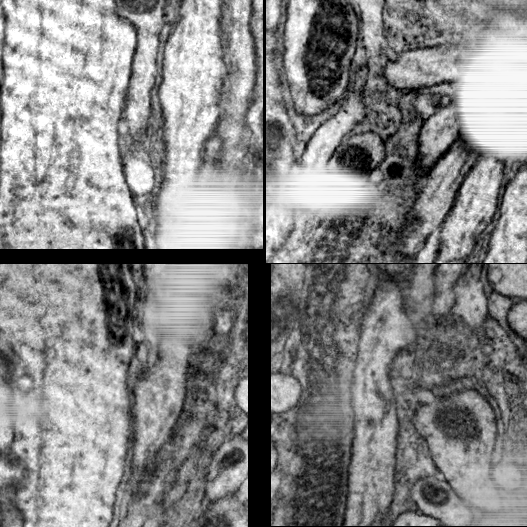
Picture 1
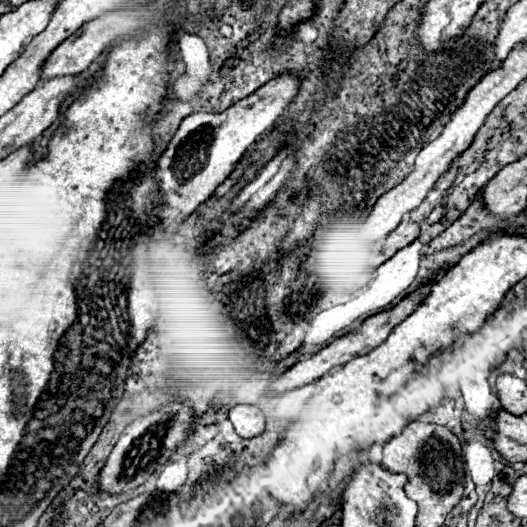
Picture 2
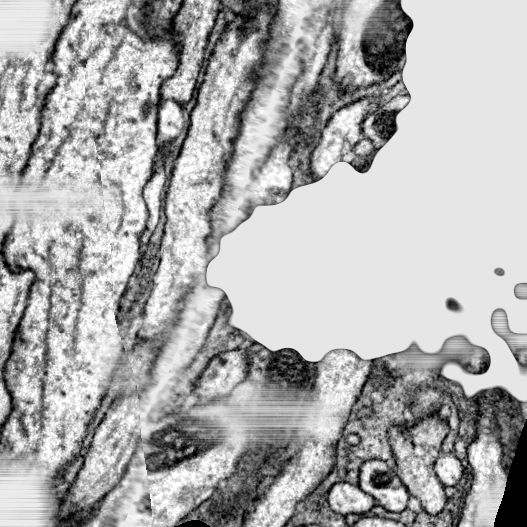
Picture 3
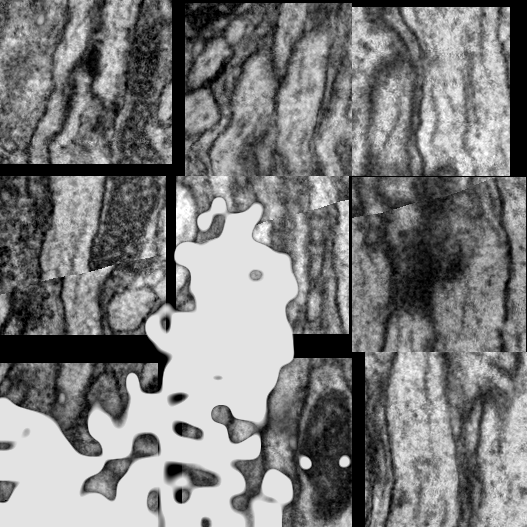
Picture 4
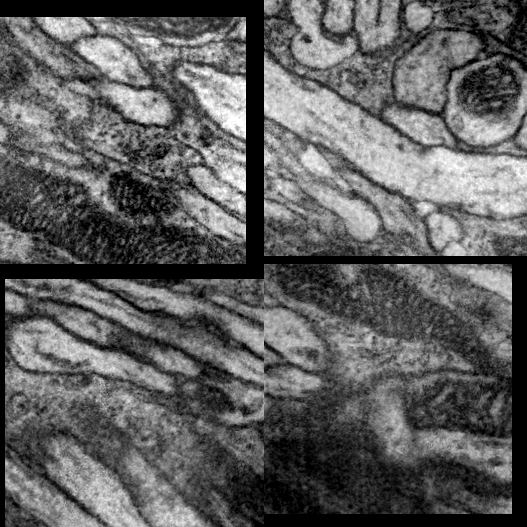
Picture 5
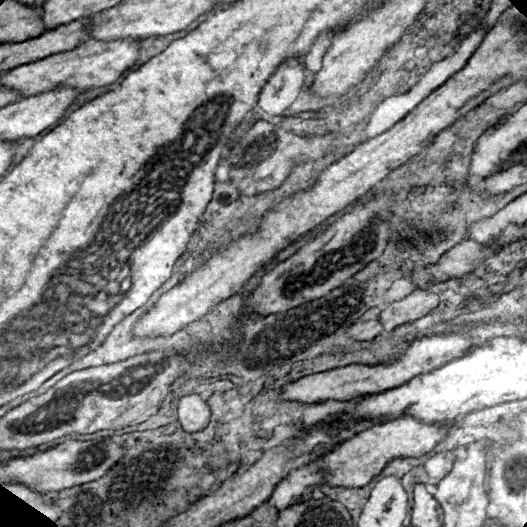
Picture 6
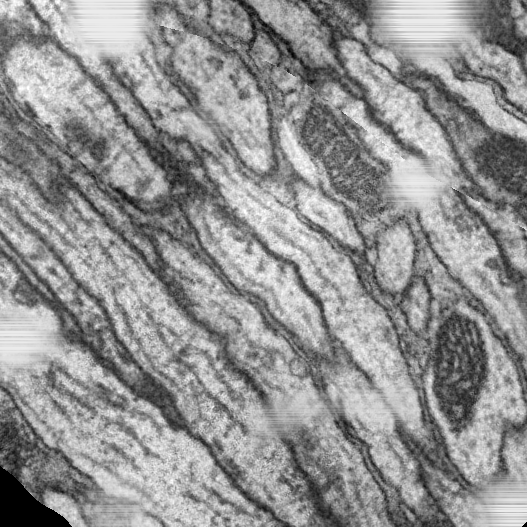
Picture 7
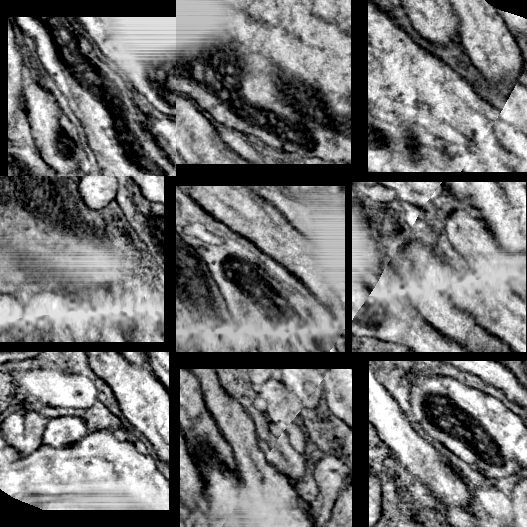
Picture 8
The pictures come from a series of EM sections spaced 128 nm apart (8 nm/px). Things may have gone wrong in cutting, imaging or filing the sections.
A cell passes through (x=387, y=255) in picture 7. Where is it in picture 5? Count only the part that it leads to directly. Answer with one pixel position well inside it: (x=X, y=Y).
(x=441, y=228)

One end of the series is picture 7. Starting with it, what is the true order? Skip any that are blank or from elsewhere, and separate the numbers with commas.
7, 4, 3, 1, 8, 6, 2, 5

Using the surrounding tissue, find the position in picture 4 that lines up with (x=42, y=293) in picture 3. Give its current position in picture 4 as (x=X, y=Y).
(x=408, y=137)

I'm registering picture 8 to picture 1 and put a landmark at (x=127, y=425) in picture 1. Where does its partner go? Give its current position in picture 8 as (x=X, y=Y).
(x=157, y=94)

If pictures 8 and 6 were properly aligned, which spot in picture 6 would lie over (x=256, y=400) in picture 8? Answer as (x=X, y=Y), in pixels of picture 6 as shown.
(x=401, y=327)

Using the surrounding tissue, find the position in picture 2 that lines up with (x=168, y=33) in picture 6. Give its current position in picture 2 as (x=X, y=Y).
(x=67, y=79)

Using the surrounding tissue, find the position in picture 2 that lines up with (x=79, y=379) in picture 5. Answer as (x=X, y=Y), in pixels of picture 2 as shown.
(x=258, y=37)

